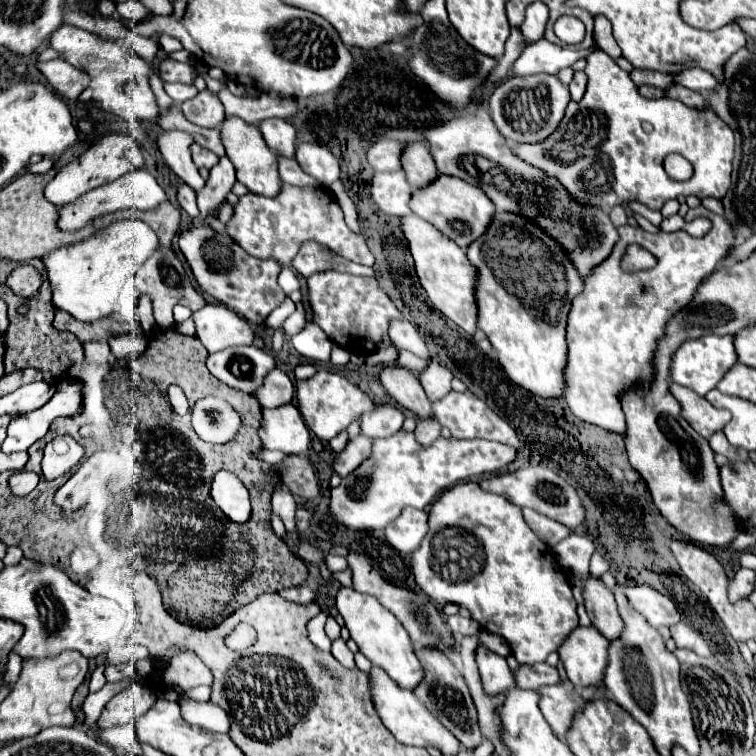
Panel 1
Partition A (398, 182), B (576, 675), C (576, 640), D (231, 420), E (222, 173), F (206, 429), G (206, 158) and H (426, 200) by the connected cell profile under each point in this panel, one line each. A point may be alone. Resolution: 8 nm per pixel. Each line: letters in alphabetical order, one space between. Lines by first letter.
A
B C
D F
E
G
H

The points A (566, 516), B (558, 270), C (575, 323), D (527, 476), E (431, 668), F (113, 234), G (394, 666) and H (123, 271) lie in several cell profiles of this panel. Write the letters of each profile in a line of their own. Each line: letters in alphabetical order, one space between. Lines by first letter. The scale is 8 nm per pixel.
A D
B
C
E
F H
G

